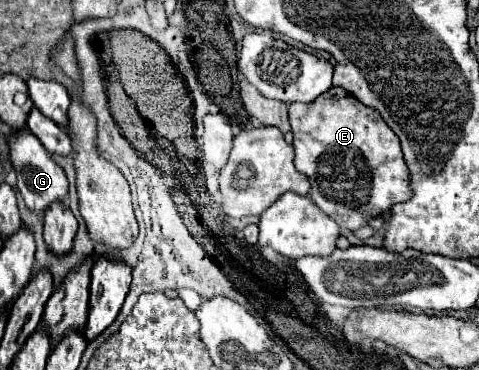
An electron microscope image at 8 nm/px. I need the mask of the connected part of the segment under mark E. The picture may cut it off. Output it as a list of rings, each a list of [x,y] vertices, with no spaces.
[[[331,87],[311,103],[291,103],[289,121],[293,131],[295,167],[311,181],[309,197],[323,213],[337,221],[339,227],[347,231],[365,227],[369,219],[379,217],[383,211],[389,211],[391,205],[407,201],[411,197],[409,171],[401,155],[399,139],[391,133],[391,129],[385,125],[385,121],[375,109],[361,105],[361,101],[357,101],[345,89]]]

